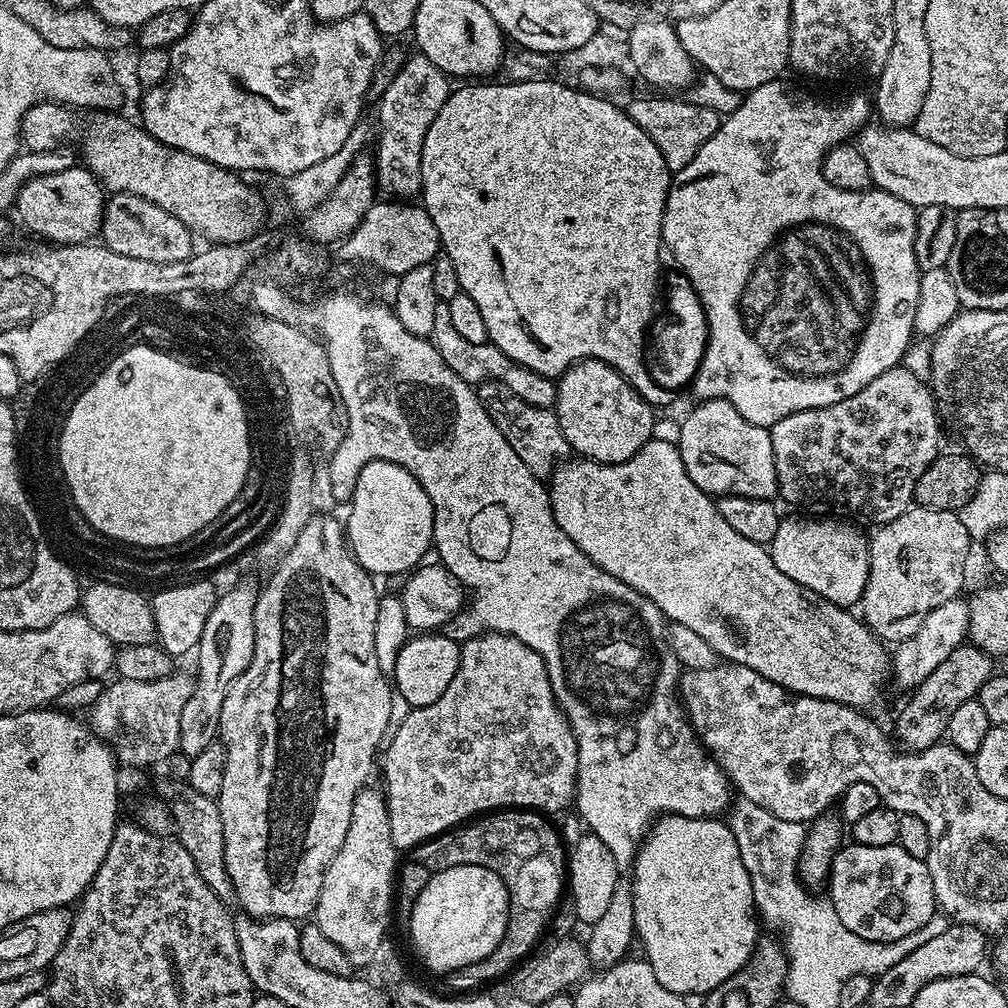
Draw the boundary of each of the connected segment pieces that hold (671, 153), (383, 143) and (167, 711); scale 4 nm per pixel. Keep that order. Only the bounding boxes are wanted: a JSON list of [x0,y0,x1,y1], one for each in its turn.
[[626,96,722,174],[376,54,450,202],[86,671,193,770]]

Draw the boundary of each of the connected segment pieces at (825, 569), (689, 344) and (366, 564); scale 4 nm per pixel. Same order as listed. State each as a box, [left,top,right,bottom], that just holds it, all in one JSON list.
[[770,514,870,610],[645,280,708,392],[346,460,434,576]]

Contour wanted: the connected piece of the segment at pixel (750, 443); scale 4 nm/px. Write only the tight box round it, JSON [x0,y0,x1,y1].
[678,400,780,500]

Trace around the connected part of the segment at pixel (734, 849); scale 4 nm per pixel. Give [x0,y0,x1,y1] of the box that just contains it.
[631,815,758,998]

